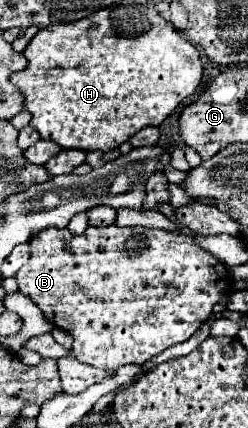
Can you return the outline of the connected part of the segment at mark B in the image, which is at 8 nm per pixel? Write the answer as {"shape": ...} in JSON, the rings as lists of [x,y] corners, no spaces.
{"shape":[[[88,226],[86,232],[80,236],[70,234],[68,228],[64,228],[64,230],[48,228],[30,240],[30,260],[28,260],[28,264],[24,264],[18,270],[16,280],[18,280],[20,292],[26,294],[42,310],[42,314],[46,316],[46,320],[52,326],[62,328],[62,330],[72,334],[72,338],[74,338],[72,356],[76,356],[84,364],[90,364],[96,368],[112,368],[112,370],[126,366],[126,364],[144,364],[146,360],[160,354],[162,350],[166,350],[178,342],[188,340],[206,322],[206,318],[212,314],[212,306],[218,302],[220,292],[224,292],[232,286],[232,280],[230,280],[226,266],[218,258],[208,254],[206,250],[198,248],[194,238],[190,238],[186,234],[174,234],[168,230],[156,230],[156,228],[144,228],[144,226],[134,226],[134,228],[118,228],[118,226],[94,228],[94,226]]]}

